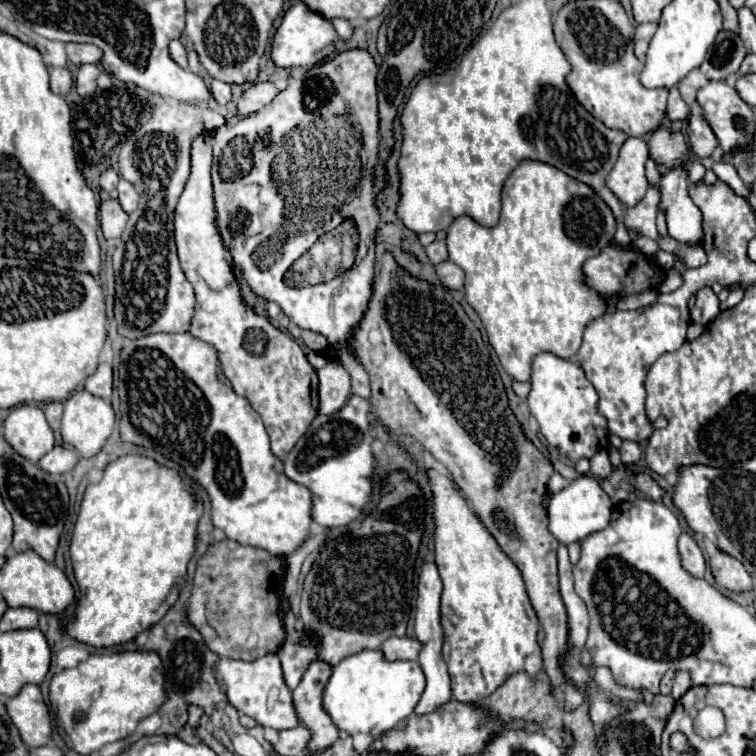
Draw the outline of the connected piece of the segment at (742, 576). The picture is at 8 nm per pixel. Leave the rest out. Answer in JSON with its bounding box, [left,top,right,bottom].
[710,550,752,594]

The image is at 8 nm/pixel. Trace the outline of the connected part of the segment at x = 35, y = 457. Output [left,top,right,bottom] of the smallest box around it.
[4,404,54,464]

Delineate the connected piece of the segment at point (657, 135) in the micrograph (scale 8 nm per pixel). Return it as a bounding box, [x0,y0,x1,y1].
[648,128,690,174]

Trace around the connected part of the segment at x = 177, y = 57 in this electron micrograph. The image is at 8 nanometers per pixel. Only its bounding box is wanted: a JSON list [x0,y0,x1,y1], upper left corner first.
[168,40,188,68]

